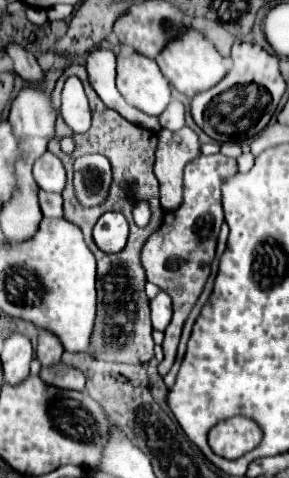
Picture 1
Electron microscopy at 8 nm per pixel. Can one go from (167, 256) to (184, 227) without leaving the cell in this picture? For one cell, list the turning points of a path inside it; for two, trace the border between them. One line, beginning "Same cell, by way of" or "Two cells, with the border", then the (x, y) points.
Same cell, by way of (171, 252)

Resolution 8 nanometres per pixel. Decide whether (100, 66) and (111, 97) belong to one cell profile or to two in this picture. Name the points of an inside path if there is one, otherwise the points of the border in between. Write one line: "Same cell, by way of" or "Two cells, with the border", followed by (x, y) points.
Same cell, by way of (107, 82)

